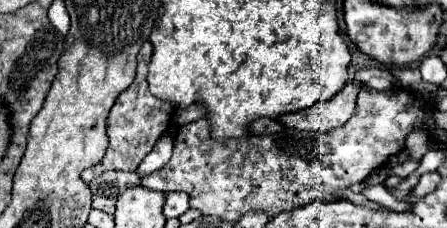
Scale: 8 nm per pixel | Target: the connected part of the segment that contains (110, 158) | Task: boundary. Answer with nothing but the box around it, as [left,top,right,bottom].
[82,42,174,184]

